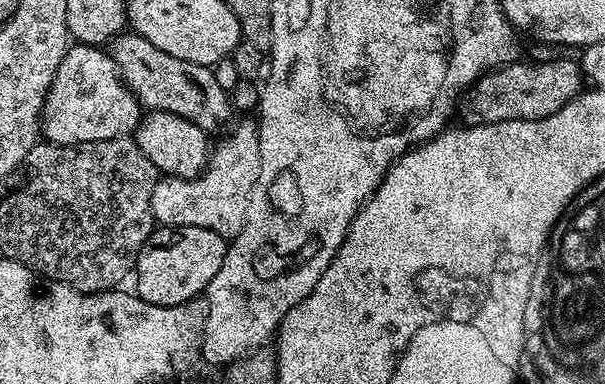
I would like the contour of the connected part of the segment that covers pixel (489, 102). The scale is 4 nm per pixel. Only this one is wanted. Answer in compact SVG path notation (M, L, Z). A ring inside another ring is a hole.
M551 59L548 63L523 63L524 61L516 61L506 64L496 70L488 71L486 75L480 75L477 82L472 83L466 91L463 92L461 98L457 103L457 115L458 118L463 118L462 122L468 127L482 127L485 123L500 123L501 121L513 121L514 119L544 119L549 117L553 113L557 113L557 109L561 109L565 105L569 105L569 101L573 101L585 87L585 80L580 64L575 63L571 59Z

